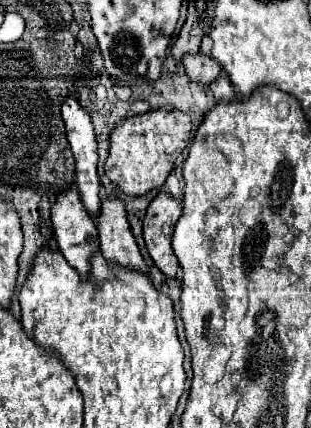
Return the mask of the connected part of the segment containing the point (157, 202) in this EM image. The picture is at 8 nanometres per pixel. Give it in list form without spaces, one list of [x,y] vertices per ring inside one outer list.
[[[161,191],[147,207],[147,215],[143,221],[143,237],[147,251],[155,265],[171,279],[177,275],[179,269],[179,261],[171,249],[171,233],[179,217],[181,203],[169,193]]]

